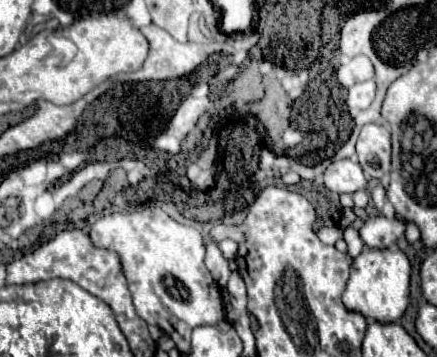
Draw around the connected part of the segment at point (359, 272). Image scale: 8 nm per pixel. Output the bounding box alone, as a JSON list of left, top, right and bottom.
[342,249,410,323]

